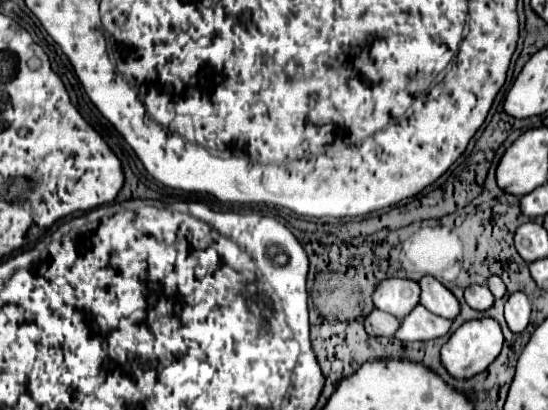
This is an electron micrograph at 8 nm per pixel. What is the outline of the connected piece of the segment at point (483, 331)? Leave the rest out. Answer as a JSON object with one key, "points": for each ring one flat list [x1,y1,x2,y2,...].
{"points":[[483,317,483,319,471,319,465,321,441,347,441,361,447,367,447,371,457,379,469,379,481,371,485,371,501,353,503,347,503,333,495,319]]}

